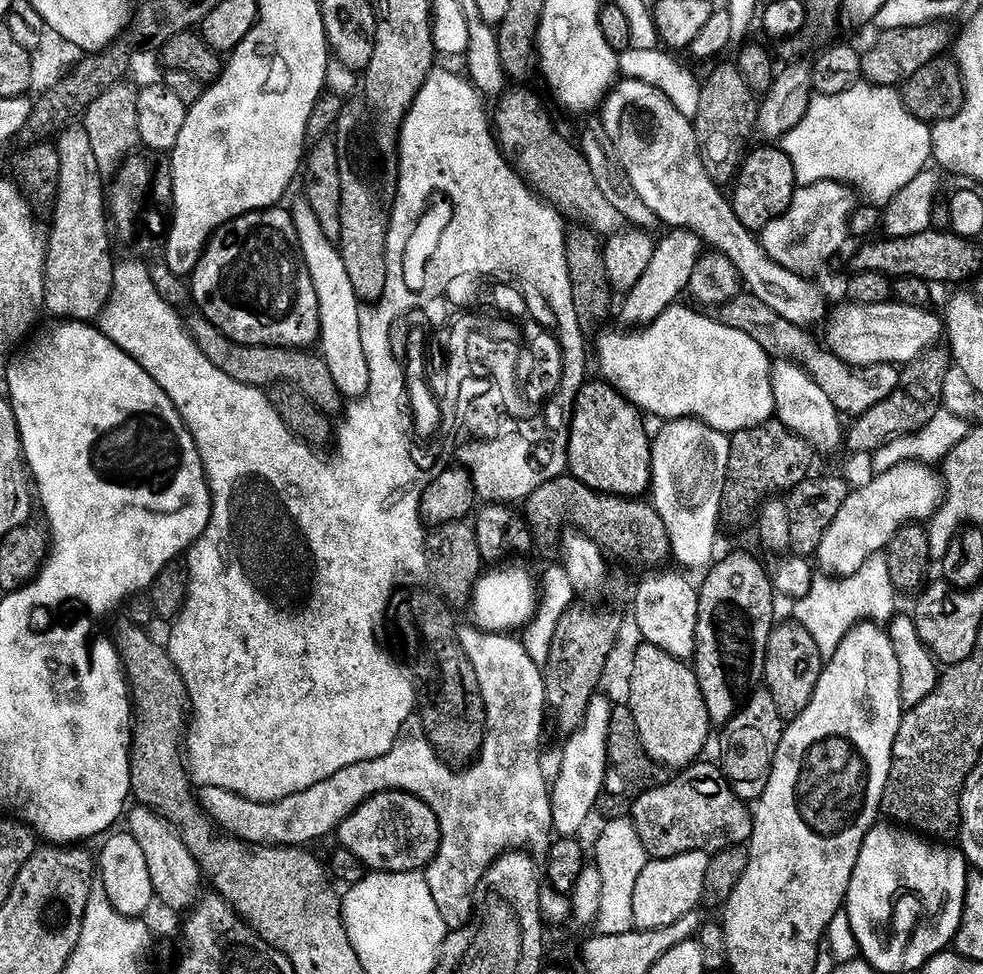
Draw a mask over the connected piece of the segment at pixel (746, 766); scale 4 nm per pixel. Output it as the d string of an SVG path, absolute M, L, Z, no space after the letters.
M757 690L744 702L743 708L733 720L723 725L724 764L722 771L728 777L728 785L734 794L745 802L755 802L770 782L772 763L778 754L778 746L784 737L786 722L778 714L778 706L767 690Z

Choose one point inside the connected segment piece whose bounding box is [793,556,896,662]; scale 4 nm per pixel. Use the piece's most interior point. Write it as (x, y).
(831, 608)

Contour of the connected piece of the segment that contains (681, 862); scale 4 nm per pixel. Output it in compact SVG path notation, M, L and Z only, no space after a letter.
M687 852L665 860L649 859L648 865L638 874L638 886L634 886L634 922L641 932L654 930L662 926L670 926L670 922L678 922L682 914L690 914L701 907L706 886L706 872L710 856L706 852Z

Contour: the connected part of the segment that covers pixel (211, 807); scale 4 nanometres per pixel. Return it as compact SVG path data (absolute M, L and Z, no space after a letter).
M469 626L459 629L458 639L460 649L474 666L474 674L478 674L478 686L484 699L484 714L487 720L484 744L480 747L478 759L468 766L473 768L468 768L465 772L455 772L452 769L455 767L445 763L427 735L419 731L412 732L422 724L421 717L413 714L404 723L404 732L407 734L401 735L385 756L346 766L346 770L338 770L338 774L326 778L326 782L318 782L318 786L310 786L310 790L290 794L286 798L275 800L273 804L263 804L258 800L239 796L236 792L201 787L198 792L200 804L221 829L231 836L247 841L248 844L308 846L311 840L320 840L323 836L328 836L331 832L333 835L337 831L336 800L360 802L367 797L377 796L380 792L408 792L418 797L423 804L428 804L438 818L440 848L426 869L426 879L430 894L434 894L434 902L438 902L438 910L449 929L460 928L468 922L471 894L486 874L488 866L505 852L524 846L527 840L532 840L552 828L552 797L549 777L548 780L544 777L544 768L540 765L540 735L544 732L544 716L546 720L544 673L541 665L530 658L519 639L508 634L485 632Z

